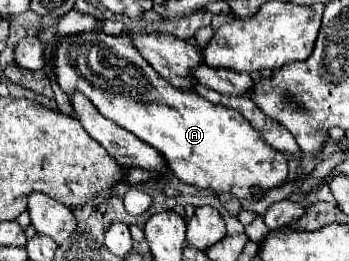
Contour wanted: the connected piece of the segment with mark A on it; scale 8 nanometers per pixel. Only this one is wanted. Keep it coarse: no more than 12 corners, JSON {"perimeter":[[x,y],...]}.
{"perimeter":[[129,36],[47,68],[185,184],[257,200],[287,160],[239,112],[173,88]]}

